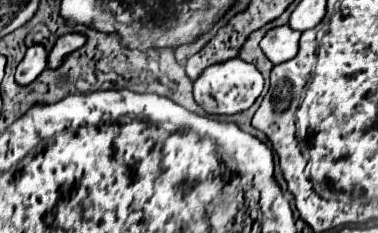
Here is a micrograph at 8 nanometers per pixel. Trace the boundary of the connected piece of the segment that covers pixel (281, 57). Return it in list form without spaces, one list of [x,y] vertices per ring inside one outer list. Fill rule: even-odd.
[[[281,26],[281,28],[273,28],[265,34],[265,38],[261,40],[261,50],[263,54],[277,66],[281,62],[291,60],[293,56],[297,56],[299,50],[299,32],[291,30],[289,26]]]

